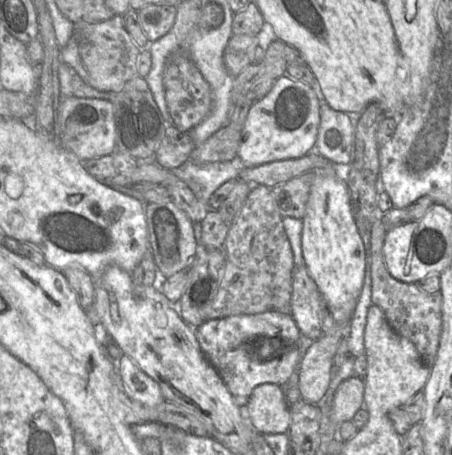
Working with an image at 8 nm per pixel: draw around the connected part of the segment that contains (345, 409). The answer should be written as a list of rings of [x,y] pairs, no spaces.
[[[353,375],[343,381],[332,401],[330,419],[337,427],[345,421],[352,421],[354,415],[364,405],[364,379]]]

